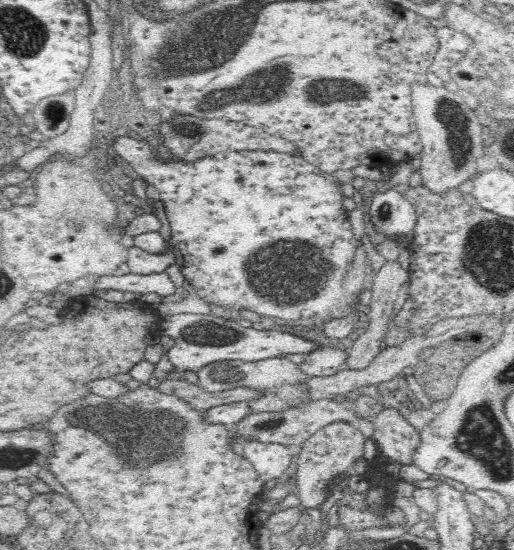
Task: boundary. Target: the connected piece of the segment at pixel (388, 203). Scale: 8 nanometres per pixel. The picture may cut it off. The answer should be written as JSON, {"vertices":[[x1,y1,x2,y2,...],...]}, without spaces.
{"vertices":[[393,188,374,193,370,204,371,221,378,232,396,238,398,232,407,234,407,247,413,228,417,223,417,214,413,204]]}

